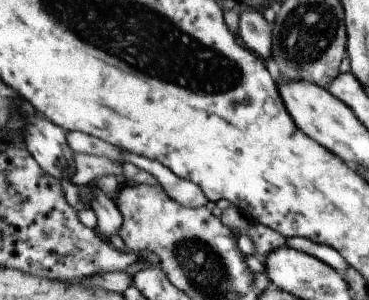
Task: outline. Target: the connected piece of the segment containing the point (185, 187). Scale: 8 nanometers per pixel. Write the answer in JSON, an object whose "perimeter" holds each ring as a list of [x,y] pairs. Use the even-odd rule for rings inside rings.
{"perimeter":[[[123,150],[122,159],[134,163],[145,171],[151,172],[161,184],[171,199],[190,208],[200,208],[209,203],[206,193],[191,180],[186,180],[175,175],[171,169],[160,161],[146,158],[145,156]]]}

